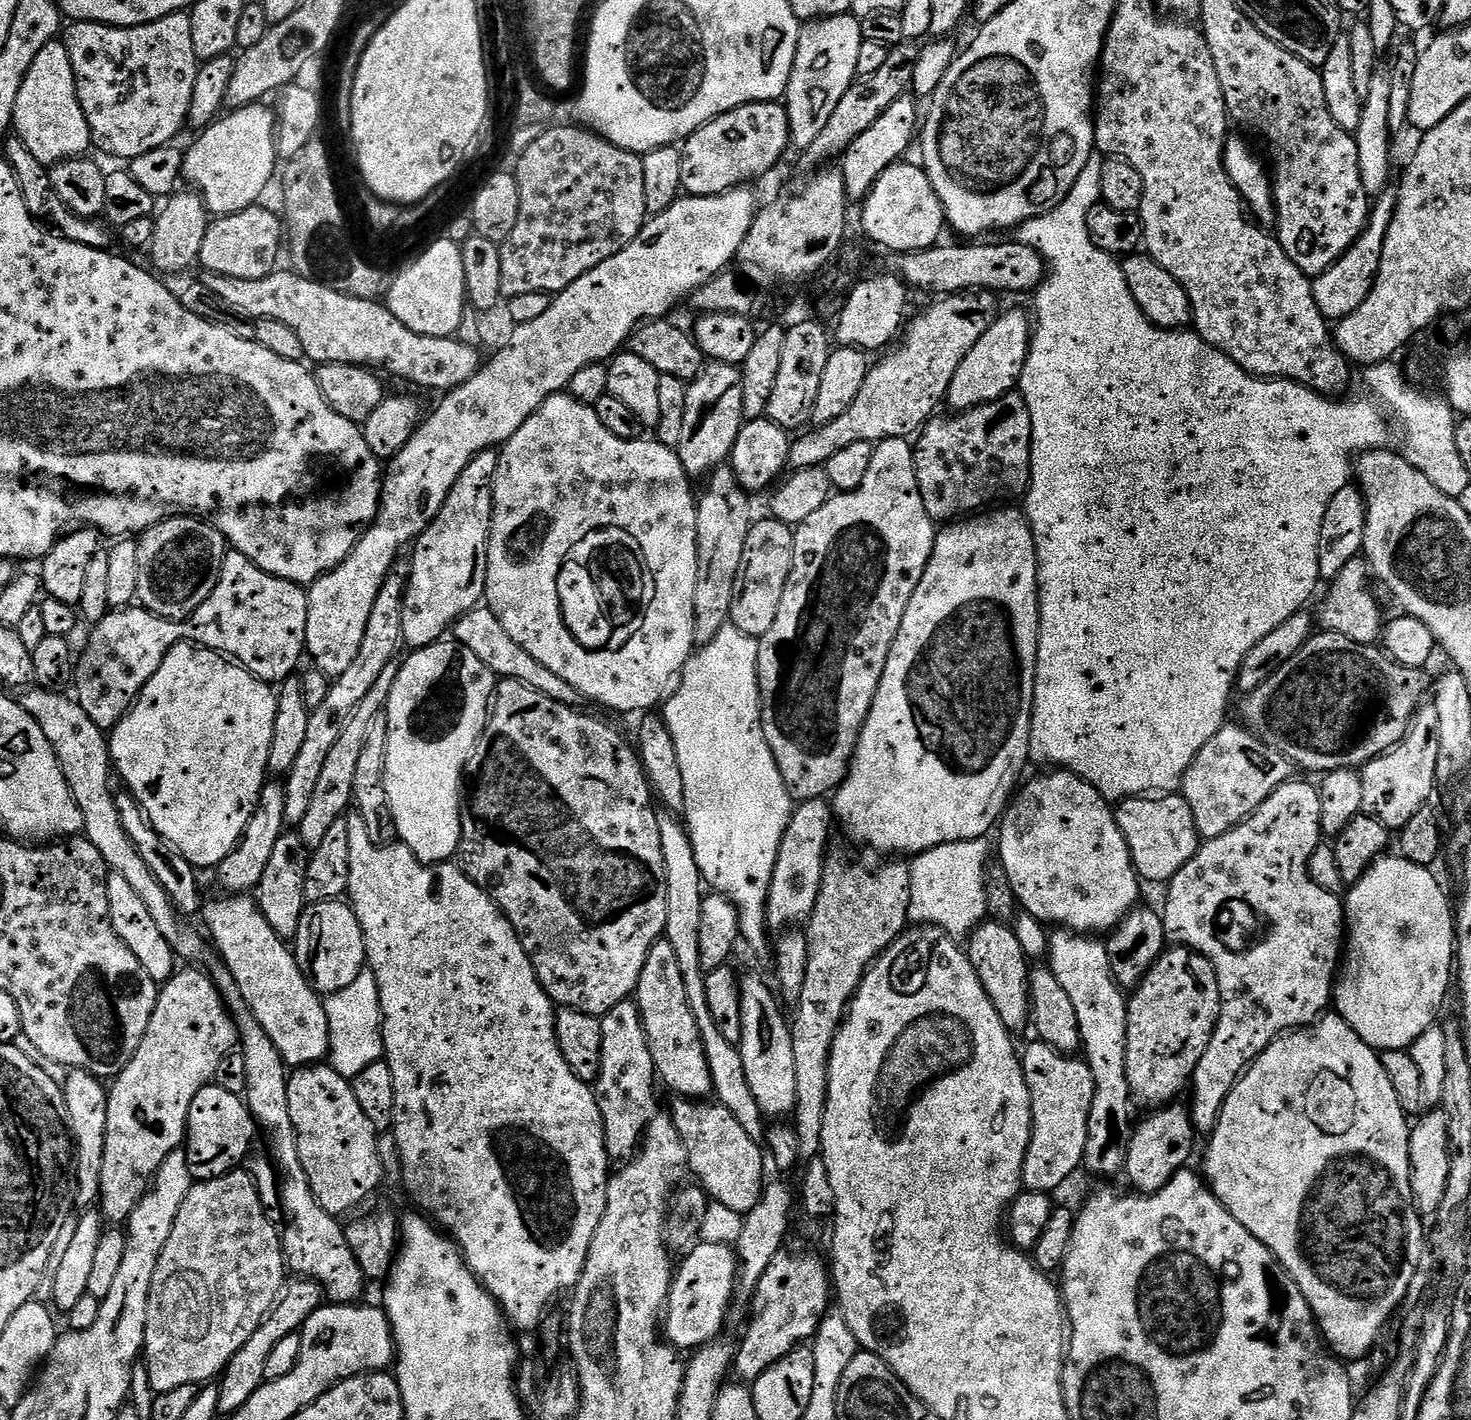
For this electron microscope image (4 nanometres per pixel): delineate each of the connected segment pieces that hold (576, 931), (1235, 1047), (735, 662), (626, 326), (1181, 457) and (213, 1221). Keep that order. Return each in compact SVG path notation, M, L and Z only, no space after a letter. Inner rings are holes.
M501 679L497 683L496 694L488 714L484 732L478 738L478 742L472 751L472 757L469 758L468 764L464 767L462 803L460 806L460 851L458 853L458 860L461 860L461 864L458 864L458 868L468 879L474 881L479 888L483 888L492 897L493 902L500 907L501 912L514 926L514 930L519 934L522 946L534 966L534 974L538 978L538 982L546 990L548 997L551 998L552 1003L560 1008L573 1008L574 1010L582 1010L582 1014L601 1017L610 1010L614 1010L614 1006L618 1006L618 1002L629 999L635 993L638 986L638 978L642 978L642 966L646 966L646 954L650 954L650 950L664 936L664 931L666 930L666 870L664 869L664 859L662 858L662 838L658 834L658 818L656 817L658 808L654 803L654 793L651 785L648 784L644 766L640 762L637 749L630 743L629 737L627 740L614 725L607 724L606 721L599 720L596 716L587 716L584 712L576 711L580 710L577 710L571 704L563 704L546 694L542 694L538 690L534 690L534 686L526 686L526 682Z
M1293 778L1287 780L1258 810L1254 810L1252 816L1247 816L1238 826L1234 826L1226 834L1222 834L1213 840L1204 840L1200 845L1198 854L1174 874L1174 878L1168 881L1166 891L1168 897L1164 900L1162 915L1164 918L1164 934L1167 943L1172 946L1182 948L1193 948L1198 954L1202 954L1212 963L1218 978L1220 987L1220 997L1222 998L1222 1010L1218 1018L1218 1026L1214 1038L1210 1038L1210 1046L1206 1046L1206 1054L1202 1054L1202 1062L1194 1070L1190 1081L1190 1093L1192 1092L1192 1104L1190 1111L1192 1113L1192 1124L1196 1127L1197 1133L1210 1134L1216 1128L1216 1123L1220 1117L1220 1111L1224 1105L1224 1099L1230 1094L1230 1090L1244 1074L1244 1069L1248 1067L1251 1061L1257 1060L1270 1046L1285 1032L1291 1032L1298 1028L1306 1028L1314 1023L1329 1011L1330 1005L1334 1000L1334 985L1338 975L1338 969L1342 963L1342 949L1346 944L1346 921L1344 919L1344 905L1340 896L1330 894L1322 890L1322 886L1314 886L1314 882L1308 873L1308 859L1310 854L1322 842L1322 833L1320 831L1320 815L1322 806L1320 805L1320 794L1315 783L1307 784L1304 780Z
M730 622L724 624L709 644L693 651L678 677L674 691L663 705L662 719L670 730L670 738L674 738L678 766L682 766L682 783L686 785L682 820L694 846L700 877L713 893L725 896L738 910L743 943L748 943L756 952L764 952L770 948L770 929L766 918L768 891L774 878L774 866L778 862L784 831L794 811L794 801L786 790L786 782L782 782L782 774L778 774L774 754L770 754L770 746L762 730L758 686L759 645L757 637L742 634L742 630Z
M741 186L732 188L729 192L724 192L720 196L689 196L676 200L674 206L670 206L670 210L666 210L662 214L651 217L645 223L644 229L636 235L634 242L630 242L630 246L626 246L618 254L614 254L614 258L606 258L606 262L602 262L602 266L594 266L594 270L590 270L586 274L582 274L582 278L578 278L566 290L562 290L553 299L550 310L546 310L546 314L542 314L542 318L534 318L534 322L526 322L525 324L517 324L511 330L512 333L508 336L508 345L505 348L500 348L492 357L485 359L480 365L480 369L474 374L474 378L470 378L462 386L458 386L453 392L447 393L443 397L444 400L432 413L423 417L422 423L416 432L410 438L410 442L406 442L406 446L402 446L402 450L398 455L392 457L386 468L384 478L384 493L380 496L380 509L376 515L376 521L369 526L366 534L362 534L362 538L358 542L358 546L354 546L354 550L350 550L350 554L343 562L334 570L330 570L322 578L318 578L307 589L308 593L308 621L306 622L306 652L310 657L311 663L324 672L328 677L335 678L340 676L354 663L355 656L358 655L358 650L362 646L362 637L366 634L366 622L370 618L371 610L374 602L378 598L378 590L382 590L382 582L386 582L386 578L392 572L392 568L396 565L400 552L404 547L407 549L409 545L419 538L428 529L428 524L442 510L442 506L446 502L446 498L450 494L450 490L454 490L454 482L458 482L458 477L462 475L462 470L466 470L466 466L470 466L470 462L480 452L499 449L507 440L514 438L514 434L518 434L518 430L522 430L522 422L526 422L526 418L530 418L530 414L534 414L538 410L538 406L542 406L542 402L546 402L546 398L563 393L567 389L570 378L574 378L574 374L578 374L578 370L582 370L582 366L590 366L601 362L611 361L612 357L617 355L629 343L632 333L635 332L640 325L645 321L654 321L667 317L672 307L679 300L687 301L693 292L698 291L706 282L710 282L718 273L725 271L729 267L728 264L733 259L734 261L740 255L740 247L746 238L746 234L750 230L752 220L756 217L758 211L758 203L756 204L756 196L751 192L751 187Z
M1094 154L1094 155L1093 155L1093 156L1092 156L1092 157L1090 157L1090 159L1088 159L1088 161L1087 161L1087 162L1086 162L1086 166L1082 166L1082 174L1078 174L1078 182L1074 182L1074 186L1073 186L1073 187L1072 187L1072 189L1071 189L1071 190L1070 190L1070 194L1066 194L1066 198L1065 198L1065 199L1064 199L1064 200L1063 200L1063 201L1062 201L1062 202L1058 202L1058 206L1054 206L1054 210L1050 210L1050 211L1049 211L1049 212L1047 212L1047 213L1046 213L1046 214L1042 214L1042 215L1041 215L1041 216L1035 216L1035 217L1034 217L1034 218L1030 218L1030 219L1029 219L1029 220L1027 220L1027 221L1026 221L1026 223L1025 223L1025 224L1022 224L1022 225L1019 225L1019 227L1017 227L1017 228L1016 228L1016 229L1015 229L1015 232L1014 232L1014 235L1016 235L1016 236L1015 236L1015 239L1016 239L1016 240L1017 240L1017 241L1019 241L1019 243L1021 243L1021 244L1025 244L1025 245L1026 245L1026 246L1030 246L1030 247L1031 247L1031 248L1033 248L1033 249L1034 249L1034 250L1038 250L1038 251L1039 251L1039 252L1040 252L1040 256L1041 256L1041 257L1042 257L1042 258L1043 258L1043 259L1044 259L1044 261L1046 261L1046 264L1047 264L1047 267L1048 267L1048 269L1047 269L1047 272L1046 272L1046 275L1045 275L1045 277L1044 277L1044 281L1042 281L1042 283L1041 283L1041 284L1040 284L1040 286L1039 286L1039 288L1037 288L1037 289L1035 289L1035 292L1034 292L1034 297L1035 297L1035 296L1036 296L1036 316L1035 316L1035 312L1034 312L1034 327L1033 327L1033 329L1032 329L1032 341L1031 341L1031 342L1030 342L1030 346L1029 346L1029 347L1028 347L1028 357L1027 357L1027 358L1026 358L1026 362L1025 362L1025 363L1024 363L1024 369L1023 369L1023 370L1022 370L1022 374L1021 374L1021 375L1020 375L1020 379L1019 379L1019 381L1018 381L1018 391L1019 391L1019 393L1020 393L1020 395L1021 395L1021 396L1023 396L1023 398L1024 398L1024 401L1025 401L1025 402L1026 402L1026 406L1027 406L1027 407L1028 407L1028 409L1029 409L1029 410L1030 410L1030 422L1031 422L1031 423L1032 423L1032 480L1031 480L1031 482L1029 482L1029 483L1028 483L1028 491L1027 491L1027 493L1026 493L1026 495L1025 495L1025 496L1024 496L1024 497L1023 497L1023 500L1022 500L1022 511L1023 511L1023 513L1024 513L1024 515L1025 515L1025 516L1027 516L1027 517L1028 517L1028 524L1029 524L1029 525L1030 525L1030 527L1032 527L1032 533L1033 533L1033 534L1034 534L1034 546L1035 546L1035 547L1036 547L1036 565L1037 565L1037 566L1038 566L1038 586L1039 586L1039 587L1040 587L1040 637L1039 637L1039 638L1038 638L1038 662L1037 662L1037 663L1036 663L1036 681L1035 681L1035 682L1034 682L1034 702L1033 702L1033 703L1032 703L1032 729L1031 729L1031 730L1030 730L1030 746L1029 746L1029 747L1028 747L1028 755L1029 755L1029 757L1031 757L1031 759L1032 759L1032 760L1033 760L1033 761L1035 761L1035 760L1037 760L1037 762L1038 762L1038 763L1040 763L1040 764L1052 764L1052 765L1048 765L1048 766L1055 766L1055 767L1056 767L1056 768L1057 768L1057 769L1060 769L1060 770L1063 770L1063 771L1065 771L1065 772L1072 772L1072 773L1073 773L1073 774L1074 774L1074 775L1075 775L1075 776L1080 776L1080 777L1081 777L1081 778L1082 778L1082 779L1084 779L1084 780L1085 780L1085 781L1086 781L1086 782L1090 782L1090 783L1091 783L1091 784L1092 784L1092 785L1094 785L1094 787L1096 787L1096 789L1098 789L1098 790L1099 790L1099 792L1100 792L1100 793L1101 793L1101 794L1103 794L1103 795L1104 795L1104 799L1105 799L1105 800L1107 800L1107 801L1109 801L1109 802L1119 802L1119 801L1121 801L1121 800L1127 800L1127 799L1128 799L1128 797L1129 797L1129 796L1144 796L1144 795L1145 795L1145 794L1172 794L1172 793L1175 793L1175 792L1176 792L1176 791L1177 791L1177 789L1179 789L1179 786L1180 786L1180 783L1181 783L1181 782L1182 782L1182 781L1183 781L1183 780L1184 780L1184 775L1185 775L1185 774L1186 774L1186 770L1187 770L1187 769L1188 769L1188 767L1189 767L1189 766L1190 766L1190 762L1194 762L1194 758L1195 758L1195 757L1196 757L1196 755L1197 755L1197 754L1198 754L1198 750L1202 750L1202 746L1206 746L1206 742L1210 742L1210 738L1214 738L1214 734L1218 734L1218 730L1219 730L1219 729L1220 729L1220 728L1223 728L1223 727L1224 727L1224 725L1225 725L1225 723L1226 723L1226 721L1227 721L1227 720L1228 720L1228 719L1229 719L1229 716L1228 716L1228 699L1230 699L1230 698L1231 698L1231 696L1234 696L1234 689L1235 689L1235 686L1236 686L1236 675L1237 675L1237 674L1238 674L1238 670L1239 670L1239 669L1240 669L1240 667L1241 667L1241 666L1242 666L1242 662L1243 662L1243 661L1244 661L1244 659L1245 659L1245 658L1246 658L1246 654L1247 654L1247 653L1248 653L1248 652L1249 652L1249 651L1250 651L1250 650L1254 650L1254 646L1258 646L1258 642L1262 642L1262 638L1266 638L1266 634L1270 634L1270 633L1272 633L1272 632L1273 632L1273 631L1274 631L1274 630L1278 630L1278 626L1282 626L1282 622L1286 622L1286 618L1290 618L1290 617L1291 617L1291 616L1292 616L1292 615L1294 615L1294 614L1295 614L1295 612L1298 612L1298 611L1301 611L1301 609L1303 609L1303 608L1304 608L1304 607L1305 607L1305 605L1307 605L1307 604L1304 604L1304 603L1306 603L1306 602L1307 602L1307 600L1308 600L1308 599L1310 599L1310 598L1311 598L1311 596L1312 596L1312 595L1314 595L1314 594L1315 594L1315 592L1316 592L1316 584L1317 584L1317 585L1319 585L1319 584L1320 584L1320 583L1321 583L1321 579L1320 579L1320 571L1319 571L1319 570L1318 570L1318 538L1319 538L1319 537L1320 537L1320 535L1321 535L1321 534L1322 534L1322 518L1326 518L1326 506L1330 506L1330 498L1334 498L1334 494L1338 494L1338 490L1342 490L1342 489L1343 489L1343 488L1345 488L1345 487L1346 487L1346 486L1347 486L1347 485L1348 485L1348 484L1349 484L1349 483L1350 483L1350 481L1351 481L1351 480L1352 480L1352 479L1353 479L1353 476L1354 476L1354 457L1355 457L1355 456L1356 456L1356 455L1357 455L1357 454L1359 454L1359 453L1361 453L1361 452L1367 452L1367 451L1369 451L1369 450L1371 450L1371 449L1373 449L1373 448L1382 448L1382 447L1385 447L1385 445L1387 445L1387 444L1388 444L1388 443L1389 443L1389 441L1388 441L1388 424L1387 424L1387 422L1386 422L1386 421L1384 421L1384 416L1383 416L1383 414L1382 414L1382 413L1380 413L1380 412L1379 412L1379 410L1378 410L1378 409L1376 409L1376 408L1375 408L1375 406L1374 406L1374 405L1372 405L1372 404L1371 404L1371 402L1370 402L1370 401L1368 401L1368 400L1344 400L1344 399L1345 399L1345 398L1333 398L1333 397L1331 397L1331 396L1323 396L1323 395L1322 395L1322 394L1318 394L1318 393L1317 393L1317 392L1315 392L1315 391L1314 391L1314 390L1310 390L1310 389L1309 389L1309 388L1307 388L1307 387L1306 387L1306 386L1302 386L1302 385L1301 385L1301 384L1296 384L1296 383L1294 383L1294 381L1292 381L1292 380L1265 380L1265 379L1263 379L1263 378L1261 378L1261 377L1258 377L1258 376L1252 376L1252 375L1250 375L1250 373L1249 373L1249 372L1247 372L1247 371L1246 371L1246 370L1242 370L1242 366L1238 366L1238 365L1237 365L1237 364L1235 364L1235 362L1233 362L1233 361L1232 361L1232 359L1230 359L1230 358L1229 358L1229 356L1227 356L1227 354L1226 354L1226 353L1225 353L1225 352L1220 352L1220 351L1219 351L1219 350L1217 350L1217 348L1215 348L1215 347L1214 347L1214 346L1210 346L1210 345L1209 345L1209 344L1208 344L1208 343L1207 343L1207 342L1205 342L1205 340L1203 340L1203 339L1202 339L1202 337L1200 337L1200 336L1198 336L1198 335L1196 335L1196 333L1195 333L1195 331L1192 331L1192 330L1173 330L1173 329L1171 329L1171 328L1160 328L1160 327L1159 327L1159 326L1157 326L1157 325L1156 325L1156 324L1151 324L1151 323L1150 323L1150 322L1149 322L1149 321L1148 321L1148 319L1147 319L1147 318L1146 318L1146 314L1142 314L1142 310L1141 310L1141 309L1140 309L1140 307L1139 307L1139 306L1138 306L1138 302L1134 302L1134 294L1130 294L1130 286L1126 286L1126 274L1125 274L1125 273L1124 273L1124 266L1123 266L1123 263L1121 263L1121 261L1120 261L1120 260L1119 260L1119 259L1117 259L1117 257L1115 257L1115 256L1111 256L1111 255L1110 255L1110 253L1108 253L1108 252L1103 252L1103 251L1102 251L1102 250L1098 250L1098 246L1094 246L1094 242L1093 242L1093 241L1092 241L1092 239L1091 239L1091 238L1090 238L1090 234L1089 234L1089 233L1088 233L1088 231L1087 231L1087 230L1086 230L1086 217L1088 217L1088 215L1090 215L1090 210L1091 210L1091 209L1092 209L1092 207L1093 207L1093 206L1095 206L1095 204L1099 204L1099 203L1101 203L1101 198L1100 198L1100 195L1101 195L1101 194L1102 194L1102 166L1103 166L1103 165L1104 165L1104 162L1105 162L1105 157L1104 157L1104 156L1103 156L1103 155L1100 155L1100 154Z
M233 1170L225 1176L219 1176L213 1180L201 1180L193 1183L192 1188L186 1194L186 1202L182 1202L182 1210L178 1210L178 1218L174 1218L174 1230L170 1230L170 1238L166 1238L166 1246L158 1258L158 1266L154 1270L154 1278L150 1286L150 1298L146 1306L146 1326L144 1327L144 1347L142 1360L147 1365L150 1376L150 1386L156 1394L178 1390L178 1386L190 1386L191 1384L203 1386L215 1381L224 1371L224 1367L250 1342L254 1330L267 1318L269 1312L276 1306L285 1287L284 1272L286 1273L286 1261L284 1258L284 1241L282 1232L266 1218L262 1202L259 1200L258 1190L250 1173L245 1170Z

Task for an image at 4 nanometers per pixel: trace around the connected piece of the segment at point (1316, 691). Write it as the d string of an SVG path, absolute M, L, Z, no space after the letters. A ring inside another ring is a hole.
M1317 631L1262 686L1247 693L1240 704L1243 727L1260 741L1278 750L1297 769L1309 768L1323 774L1339 768L1355 768L1370 763L1376 756L1389 752L1408 732L1420 705L1430 692L1427 671L1424 668L1402 666L1383 647L1376 644L1359 644L1337 632Z

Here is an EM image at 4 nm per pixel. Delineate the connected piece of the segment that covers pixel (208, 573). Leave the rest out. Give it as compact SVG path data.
M172 514L138 536L137 601L167 620L187 620L218 586L226 541L211 522L195 514Z

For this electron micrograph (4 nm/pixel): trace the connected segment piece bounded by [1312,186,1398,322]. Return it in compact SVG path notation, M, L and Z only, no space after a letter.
M1389 186L1382 195L1371 201L1368 221L1354 246L1350 246L1350 250L1346 250L1342 258L1335 260L1327 270L1312 280L1314 302L1318 302L1318 310L1322 310L1325 320L1338 322L1354 314L1354 310L1358 310L1358 306L1366 302L1370 290L1374 290L1378 266L1382 266L1382 246L1386 246L1386 230L1390 230L1390 222L1394 222L1394 210L1397 206L1397 189Z

